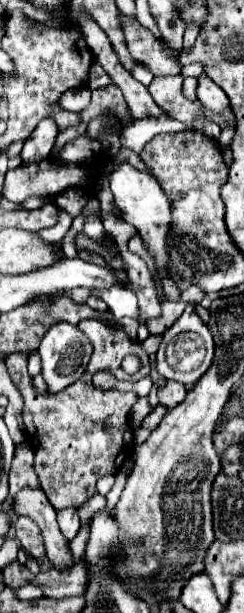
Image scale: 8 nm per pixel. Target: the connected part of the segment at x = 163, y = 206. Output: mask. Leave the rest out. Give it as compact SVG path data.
M128 161L116 163L116 169L110 173L110 189L114 195L114 203L122 213L122 219L138 229L148 247L150 255L154 255L158 269L166 267L166 231L170 227L170 201L166 193L162 193L160 183L148 171L134 169Z

